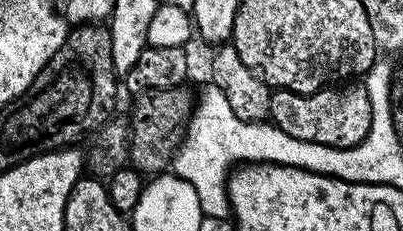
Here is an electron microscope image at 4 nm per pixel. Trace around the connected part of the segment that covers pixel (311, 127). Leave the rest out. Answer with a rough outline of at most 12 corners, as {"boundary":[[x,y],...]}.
{"boundary":[[364,84],[273,89],[269,121],[307,143],[355,147],[371,131]]}

